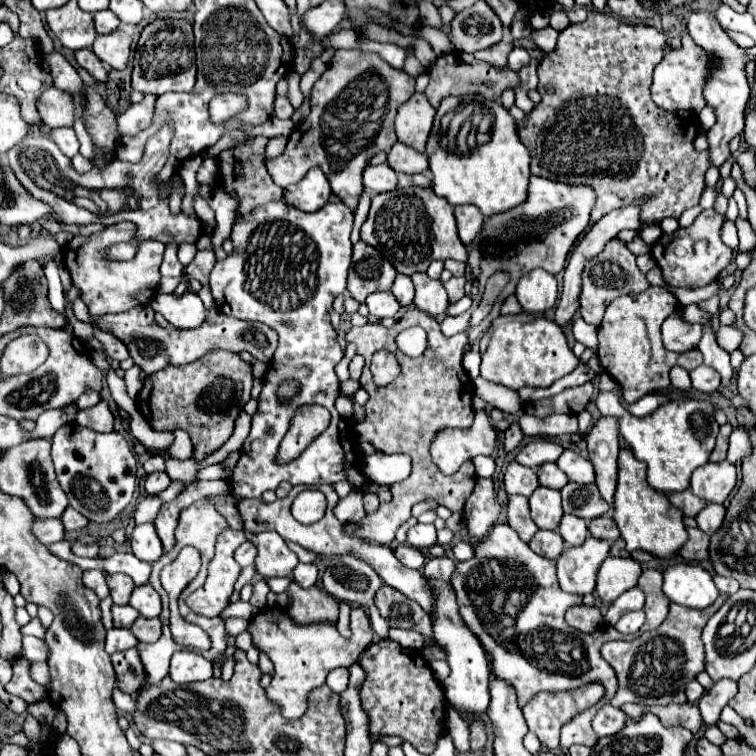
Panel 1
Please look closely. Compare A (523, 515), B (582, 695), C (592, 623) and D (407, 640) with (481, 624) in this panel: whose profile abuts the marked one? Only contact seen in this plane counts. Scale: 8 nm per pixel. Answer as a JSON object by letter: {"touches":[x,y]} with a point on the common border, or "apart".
{"A":{"touches":[516,533]},"B":{"touches":[569,690]},"C":{"touches":[575,627]},"D":"apart"}

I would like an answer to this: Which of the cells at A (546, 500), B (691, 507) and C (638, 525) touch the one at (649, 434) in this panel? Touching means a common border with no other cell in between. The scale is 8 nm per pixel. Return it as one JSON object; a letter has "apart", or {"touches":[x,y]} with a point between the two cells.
{"A":"apart","B":{"touches":[678,491]},"C":{"touches":[646,472]}}

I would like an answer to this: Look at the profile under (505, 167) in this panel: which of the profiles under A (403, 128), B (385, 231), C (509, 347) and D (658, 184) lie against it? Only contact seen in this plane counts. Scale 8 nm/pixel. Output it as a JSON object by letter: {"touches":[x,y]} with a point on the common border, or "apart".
{"A":{"touches":[430,130]},"B":{"touches":[440,196]},"C":"apart","D":{"touches":[525,146]}}

